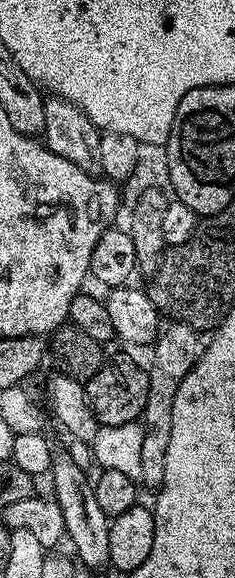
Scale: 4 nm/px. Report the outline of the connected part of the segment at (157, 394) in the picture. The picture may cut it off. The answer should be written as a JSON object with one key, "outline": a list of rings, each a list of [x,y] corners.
{"outline":[[[173,320],[158,333],[157,341],[152,343],[153,359],[147,365],[147,379],[149,391],[145,397],[143,407],[143,453],[139,456],[142,483],[146,482],[153,492],[161,489],[163,472],[165,471],[165,457],[167,456],[167,440],[171,440],[171,404],[175,400],[175,392],[179,384],[183,384],[183,376],[191,372],[203,349],[199,331],[186,322]]]}

